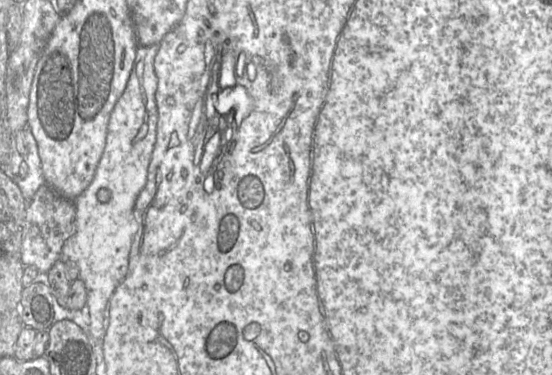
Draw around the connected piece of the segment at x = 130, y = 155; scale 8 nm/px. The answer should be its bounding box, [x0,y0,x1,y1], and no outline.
[61,45,159,343]

